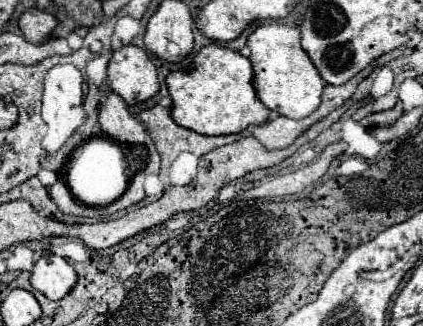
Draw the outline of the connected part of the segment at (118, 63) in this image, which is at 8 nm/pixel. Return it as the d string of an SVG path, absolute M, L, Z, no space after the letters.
M123 45L113 51L107 67L107 83L127 105L143 103L159 93L157 69L141 47Z

